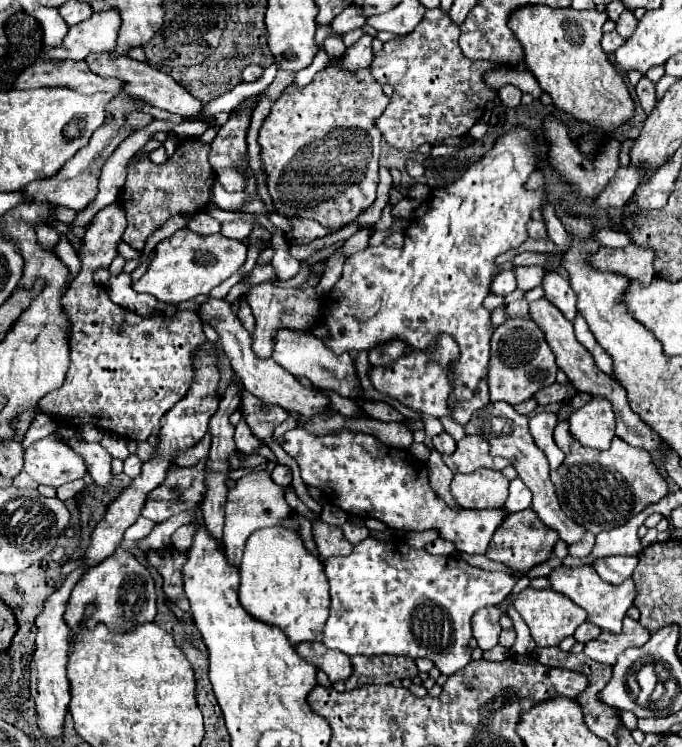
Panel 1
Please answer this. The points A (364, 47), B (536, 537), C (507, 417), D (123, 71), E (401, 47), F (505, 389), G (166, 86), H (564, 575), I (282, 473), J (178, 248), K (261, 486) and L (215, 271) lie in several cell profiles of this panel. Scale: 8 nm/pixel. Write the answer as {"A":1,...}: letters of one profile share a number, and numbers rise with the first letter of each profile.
{"A":1,"B":2,"C":3,"D":4,"E":5,"F":6,"G":4,"H":7,"I":8,"J":9,"K":10,"L":9}

